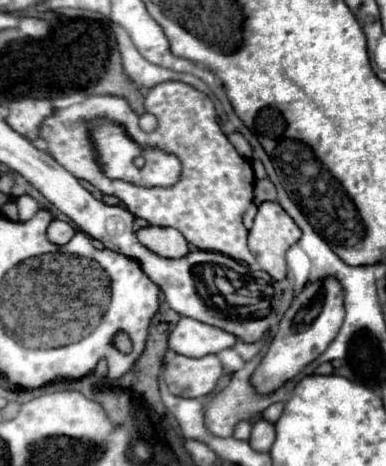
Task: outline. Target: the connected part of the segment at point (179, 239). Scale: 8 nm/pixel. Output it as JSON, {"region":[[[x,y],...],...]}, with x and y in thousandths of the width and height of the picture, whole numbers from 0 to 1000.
{"region":[[[381,485],[381,489],[360,489],[350,502],[355,502],[355,515],[376,532],[386,532],[391,541],[402,541],[422,554],[469,554],[490,541],[484,515],[453,489]]]}

